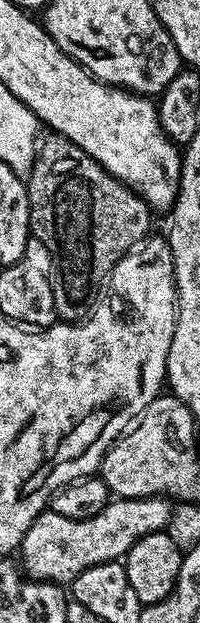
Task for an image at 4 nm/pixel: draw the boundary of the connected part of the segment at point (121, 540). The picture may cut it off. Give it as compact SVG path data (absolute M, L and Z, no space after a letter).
M147 496L144 500L111 499L100 514L83 520L64 518L64 514L49 510L41 512L36 522L28 526L28 534L24 534L22 539L20 567L29 579L73 585L74 579L84 570L121 561L137 540L163 531L170 522L171 511L169 499Z

